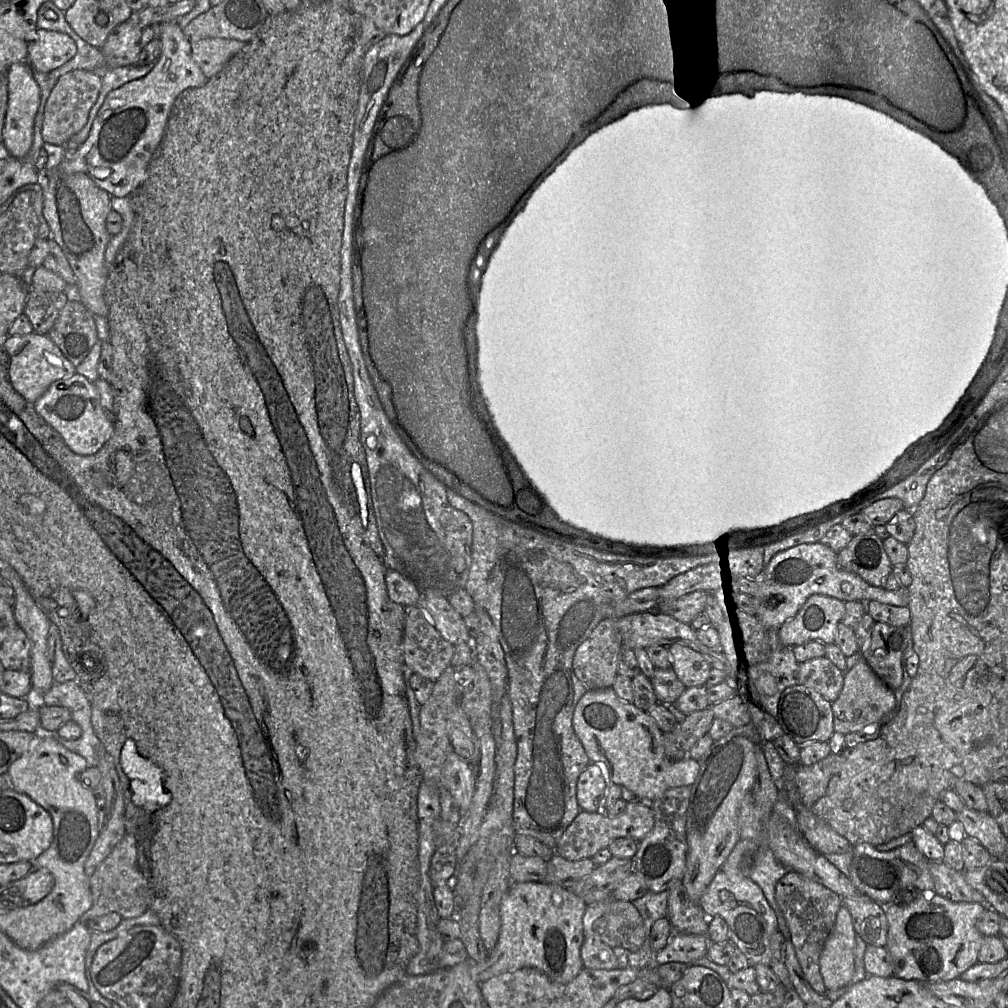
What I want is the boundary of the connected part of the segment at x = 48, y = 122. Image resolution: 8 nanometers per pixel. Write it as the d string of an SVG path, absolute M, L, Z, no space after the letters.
M75 69L62 75L46 102L42 125L45 142L65 146L86 125L89 112L95 104L102 86L101 77L93 71Z

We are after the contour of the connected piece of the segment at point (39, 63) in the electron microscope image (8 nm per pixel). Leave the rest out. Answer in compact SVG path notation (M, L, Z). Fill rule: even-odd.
M37 29L29 41L26 62L33 72L49 73L71 60L76 52L77 45L68 34Z

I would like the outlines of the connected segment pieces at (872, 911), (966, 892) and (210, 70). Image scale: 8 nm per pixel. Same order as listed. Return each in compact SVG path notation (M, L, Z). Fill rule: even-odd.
M865 894L842 898L852 917L854 929L867 945L886 946L888 922L885 907Z
M928 862L935 893L954 902L984 903L983 895L970 886L962 871L956 871L944 862Z
M207 38L190 41L190 45L193 60L209 79L220 72L246 43L230 38Z

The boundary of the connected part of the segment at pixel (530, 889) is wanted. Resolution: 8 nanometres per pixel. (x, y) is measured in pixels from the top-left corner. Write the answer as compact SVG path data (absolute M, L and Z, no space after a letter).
M544 881L512 883L500 904L501 924L497 944L484 962L470 962L472 979L482 983L506 972L530 967L555 982L570 982L584 968L580 951L584 941L586 906L580 897L558 884Z

